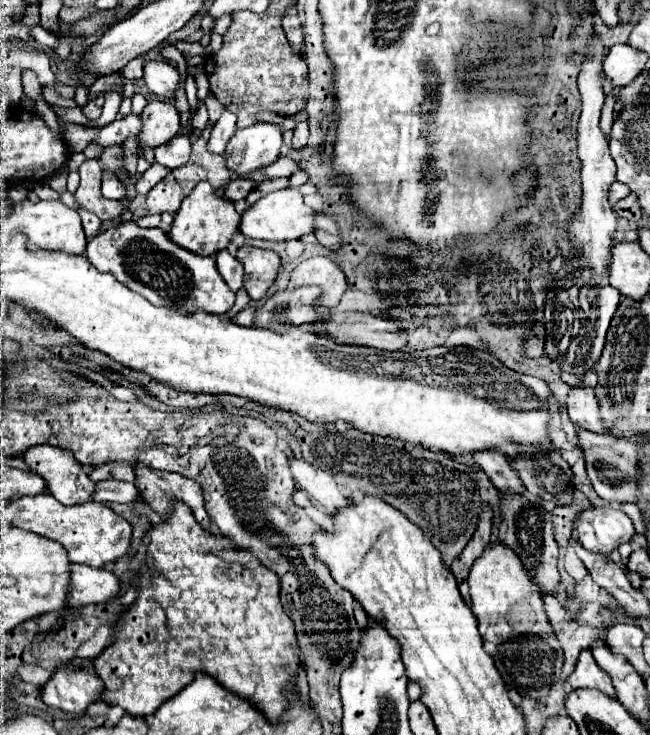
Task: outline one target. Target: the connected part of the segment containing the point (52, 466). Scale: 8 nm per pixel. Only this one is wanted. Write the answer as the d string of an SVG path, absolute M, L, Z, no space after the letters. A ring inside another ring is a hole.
M40 445L24 453L32 473L44 477L50 495L64 505L86 503L92 499L96 483L84 473L82 465L68 449Z

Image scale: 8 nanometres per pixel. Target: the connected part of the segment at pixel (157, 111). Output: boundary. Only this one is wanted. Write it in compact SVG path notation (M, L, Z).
M164 99L150 101L144 107L142 117L148 125L148 127L142 127L142 133L138 137L142 147L164 145L180 129L180 111L172 101L164 101Z

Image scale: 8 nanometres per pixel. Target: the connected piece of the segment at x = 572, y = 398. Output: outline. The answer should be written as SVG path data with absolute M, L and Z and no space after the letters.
M574 387L568 395L566 409L570 415L570 421L580 427L594 433L608 433L614 435L608 425L604 425L600 417L600 403L596 401L590 387Z

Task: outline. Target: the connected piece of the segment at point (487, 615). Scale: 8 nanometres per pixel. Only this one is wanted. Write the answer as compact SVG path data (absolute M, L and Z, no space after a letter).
M490 543L484 555L474 561L468 585L484 649L492 655L504 683L520 697L544 699L560 679L564 655L544 611L542 595L528 579L520 559L506 545Z

